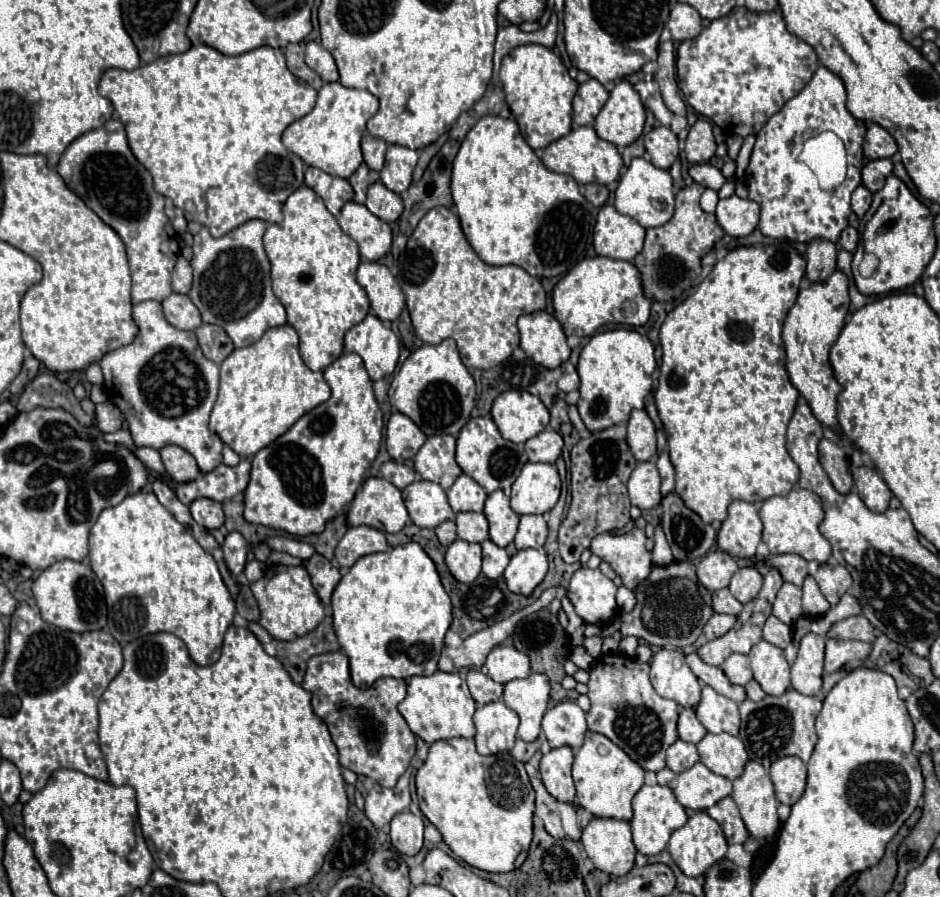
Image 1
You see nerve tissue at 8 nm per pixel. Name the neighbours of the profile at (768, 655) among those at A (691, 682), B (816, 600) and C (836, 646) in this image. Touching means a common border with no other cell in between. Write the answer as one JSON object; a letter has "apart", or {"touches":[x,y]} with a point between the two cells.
{"A":"apart","B":"apart","C":"apart"}

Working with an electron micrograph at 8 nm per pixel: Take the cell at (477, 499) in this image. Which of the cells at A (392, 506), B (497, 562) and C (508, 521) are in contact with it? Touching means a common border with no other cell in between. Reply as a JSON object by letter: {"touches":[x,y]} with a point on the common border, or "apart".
{"A":"apart","B":"apart","C":{"touches":[484,503]}}

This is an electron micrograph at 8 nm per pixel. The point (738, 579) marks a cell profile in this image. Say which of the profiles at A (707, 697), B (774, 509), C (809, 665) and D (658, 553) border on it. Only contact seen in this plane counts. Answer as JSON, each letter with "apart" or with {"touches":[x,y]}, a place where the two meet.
{"A":"apart","B":"apart","C":"apart","D":"apart"}

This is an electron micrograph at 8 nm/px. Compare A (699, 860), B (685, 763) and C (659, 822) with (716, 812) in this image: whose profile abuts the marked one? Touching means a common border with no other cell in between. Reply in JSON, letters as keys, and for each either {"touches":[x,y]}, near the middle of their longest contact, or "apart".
{"A":{"touches":[720,826]},"B":"apart","C":"apart"}

